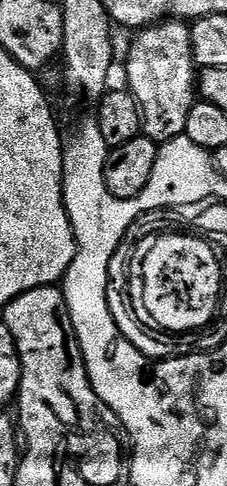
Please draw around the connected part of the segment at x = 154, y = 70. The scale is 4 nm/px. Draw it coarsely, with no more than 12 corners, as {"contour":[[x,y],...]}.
{"contour":[[189,25],[139,29],[124,68],[143,135],[189,131],[198,65]]}

